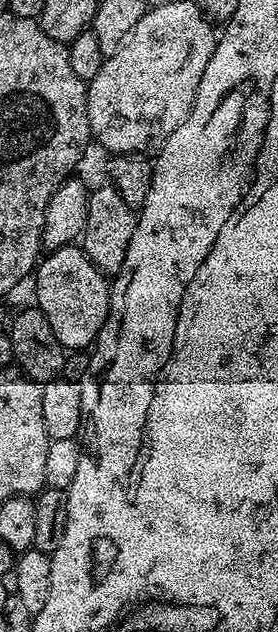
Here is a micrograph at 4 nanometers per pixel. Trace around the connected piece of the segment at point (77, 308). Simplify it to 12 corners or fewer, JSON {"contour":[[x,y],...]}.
{"contour":[[82,247],[52,248],[35,300],[64,350],[87,350],[111,309]]}

